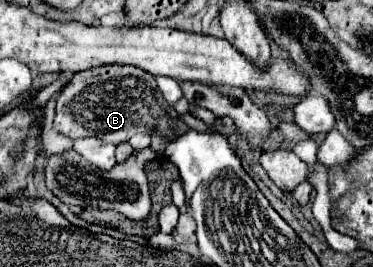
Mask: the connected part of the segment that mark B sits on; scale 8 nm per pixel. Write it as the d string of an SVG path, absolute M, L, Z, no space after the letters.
M108 64L78 72L58 94L54 128L68 138L98 136L104 142L126 142L136 132L154 132L154 152L164 154L166 146L178 136L186 134L190 126L178 120L178 112L164 102L156 78L142 68Z

